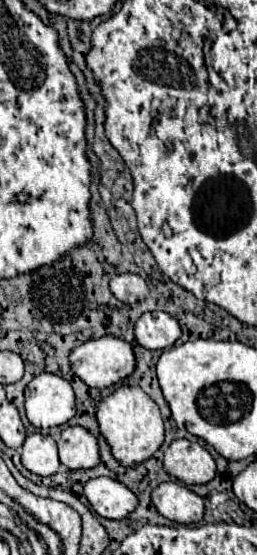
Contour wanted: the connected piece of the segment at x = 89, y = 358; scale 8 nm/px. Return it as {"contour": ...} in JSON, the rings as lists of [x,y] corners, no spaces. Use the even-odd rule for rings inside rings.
{"contour":[[[103,335],[103,337],[95,337],[89,339],[85,343],[81,343],[79,347],[75,347],[71,351],[71,369],[73,373],[85,381],[89,387],[95,389],[103,389],[103,387],[111,387],[123,379],[127,379],[133,371],[135,371],[135,353],[129,341],[117,337],[117,335]]]}

